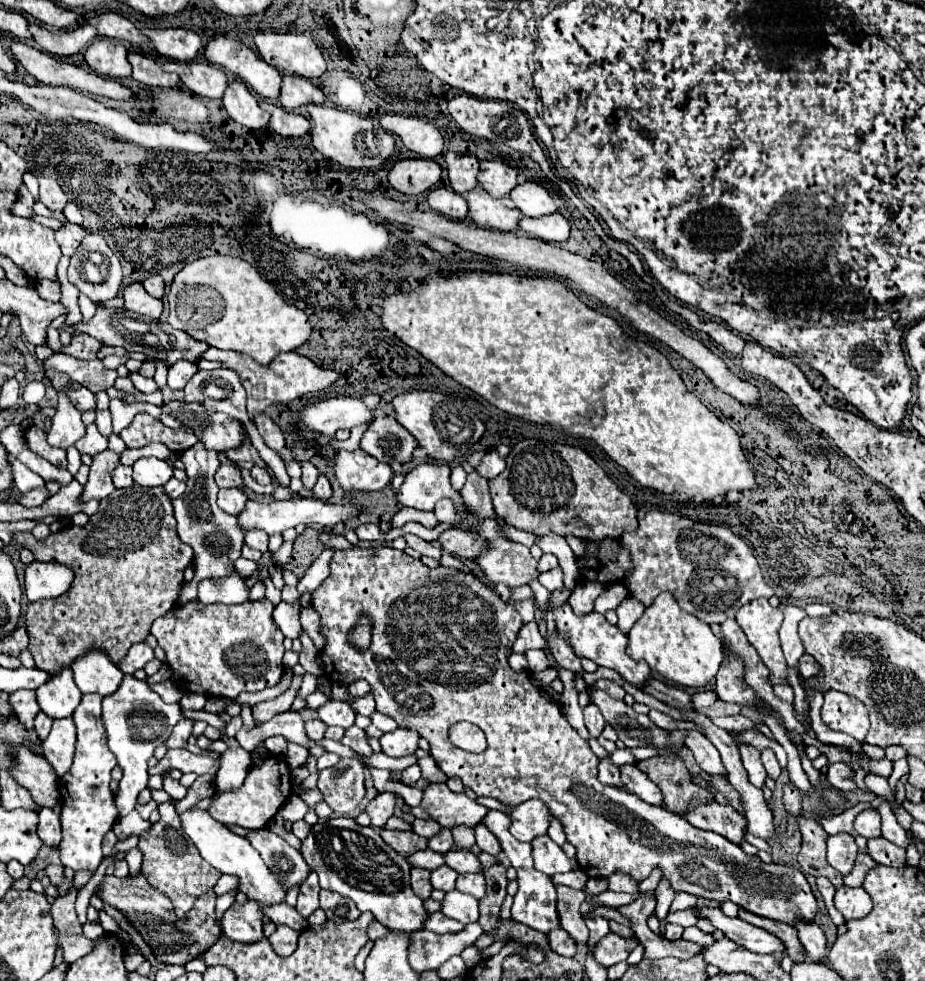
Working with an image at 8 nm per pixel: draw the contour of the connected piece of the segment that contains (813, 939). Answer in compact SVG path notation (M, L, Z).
M798 922L796 924L798 930L798 938L806 948L808 960L816 962L816 964L826 964L828 962L828 952L826 952L826 938L824 932L818 928L818 924L814 922Z

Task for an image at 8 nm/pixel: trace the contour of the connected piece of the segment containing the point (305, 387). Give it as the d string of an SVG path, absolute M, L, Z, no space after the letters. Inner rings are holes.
M208 348L202 354L206 360L218 360L222 362L226 368L238 372L242 386L246 388L248 394L248 414L254 416L256 412L264 412L264 408L268 408L270 404L286 404L292 402L296 398L302 398L306 394L314 394L314 392L322 392L328 386L332 386L342 374L336 370L324 370L320 366L316 366L310 358L300 356L298 352L282 352L272 364L264 366L254 362L254 358L250 358L248 354L242 352L234 352L234 350L218 350L218 348Z

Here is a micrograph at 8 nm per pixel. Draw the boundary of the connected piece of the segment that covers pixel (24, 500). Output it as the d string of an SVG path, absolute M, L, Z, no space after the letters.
M40 486L38 490L30 490L30 494L14 494L14 500L22 506L42 506L48 500L48 490L46 486Z

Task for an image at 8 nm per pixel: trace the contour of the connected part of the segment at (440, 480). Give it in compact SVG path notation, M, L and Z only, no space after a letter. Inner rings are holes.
M422 464L406 474L402 488L398 490L398 500L402 506L410 506L416 510L434 510L436 502L442 498L450 498L456 502L456 510L462 512L460 494L450 484L450 468L446 464Z

